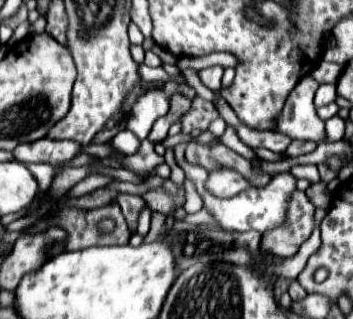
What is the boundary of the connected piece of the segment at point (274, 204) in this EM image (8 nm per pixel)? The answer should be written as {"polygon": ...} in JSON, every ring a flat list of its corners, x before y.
{"polygon":[[177,144,173,148,175,152,175,164,185,172,185,178,191,180,199,192,199,196,203,198,205,208,209,210,209,214,215,218,215,222,223,228,223,230,233,230,233,232,247,232,247,230,257,230,257,232,267,232,271,228,277,226,285,226,287,224,287,208,289,208,289,200,291,194,297,190,297,178,291,172,285,174,277,174,271,178,271,182,267,186,261,188,249,188,237,196,231,198,217,198,213,194,209,194,209,190,205,190,205,182,207,182,207,170,203,166,191,164,185,160,183,154,183,144]]}

